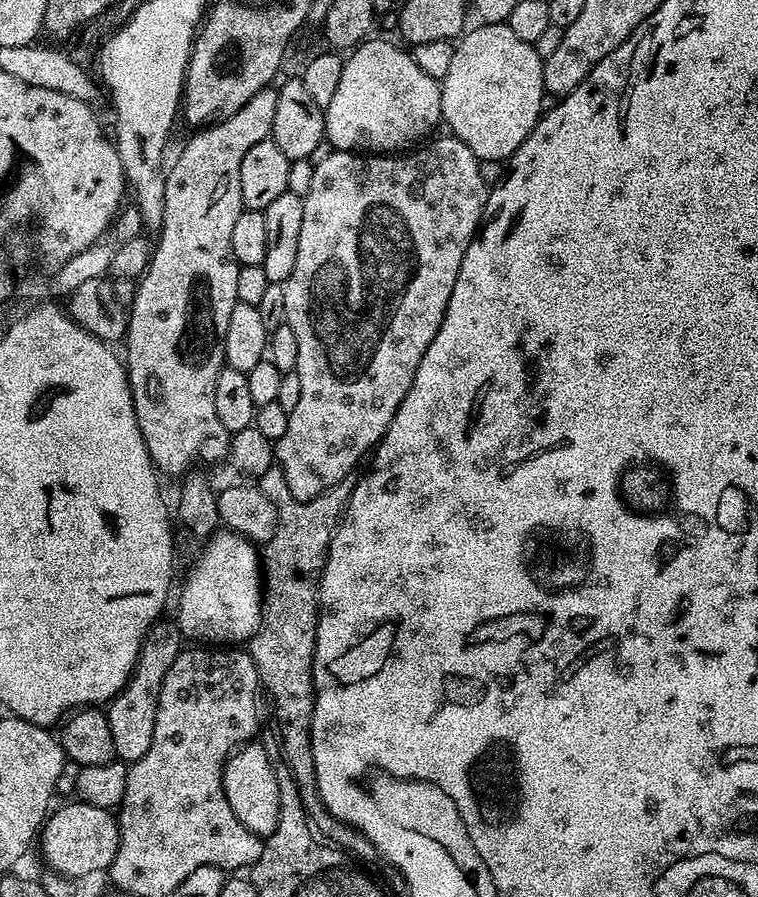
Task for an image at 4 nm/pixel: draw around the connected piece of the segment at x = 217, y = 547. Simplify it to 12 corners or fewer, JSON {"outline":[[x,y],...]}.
{"outline":[[217,530],[174,619],[204,646],[251,641],[262,615],[257,545]]}

